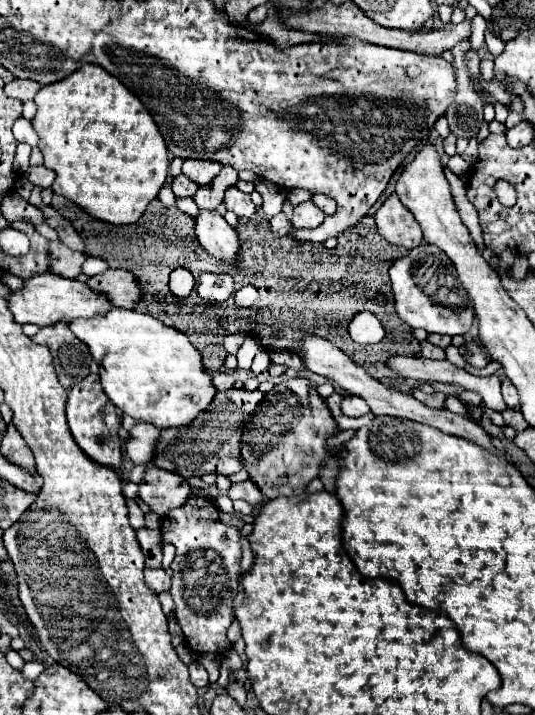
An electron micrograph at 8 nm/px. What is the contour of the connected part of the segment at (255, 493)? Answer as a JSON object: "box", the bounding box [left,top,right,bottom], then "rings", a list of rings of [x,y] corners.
{"box":[227,481,263,505],"rings":[[[241,481],[241,483],[231,483],[229,491],[227,491],[227,497],[229,499],[243,499],[251,505],[257,505],[257,503],[263,503],[263,495],[261,495],[261,489],[251,481]]]}

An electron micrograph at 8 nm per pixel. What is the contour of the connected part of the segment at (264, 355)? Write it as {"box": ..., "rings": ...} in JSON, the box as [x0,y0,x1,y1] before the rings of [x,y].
{"box":[251,350,270,375],"rings":[[[260,350],[253,359],[251,370],[257,375],[267,369],[270,364],[269,353],[265,350]]]}

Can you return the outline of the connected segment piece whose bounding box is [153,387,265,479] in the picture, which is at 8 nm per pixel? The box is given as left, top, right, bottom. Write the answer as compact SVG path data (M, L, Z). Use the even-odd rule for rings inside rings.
M227 389L219 391L213 399L213 407L197 419L197 423L191 423L189 427L183 427L181 431L161 431L159 447L153 463L161 469L177 471L185 479L193 475L205 475L205 473L223 473L233 475L239 469L243 469L241 463L241 437L245 433L245 425L249 423L249 417L253 415L255 407L263 401L265 393L255 389Z

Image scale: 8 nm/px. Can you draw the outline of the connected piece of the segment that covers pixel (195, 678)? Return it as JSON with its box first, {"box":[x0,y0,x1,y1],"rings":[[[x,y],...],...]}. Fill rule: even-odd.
{"box":[189,661,209,687],"rings":[[[193,661],[193,663],[189,665],[189,673],[191,673],[191,683],[193,683],[195,687],[207,687],[207,685],[209,685],[209,675],[207,675],[205,667],[199,665],[197,661]]]}

